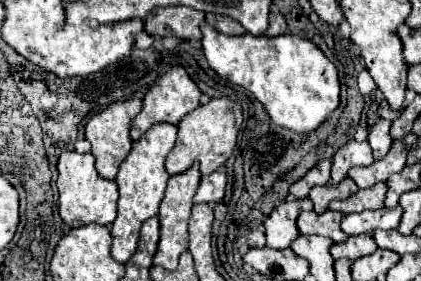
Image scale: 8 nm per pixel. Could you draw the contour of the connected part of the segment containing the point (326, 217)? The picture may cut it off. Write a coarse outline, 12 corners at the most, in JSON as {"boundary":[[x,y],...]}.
{"boundary":[[302,212],[296,220],[300,234],[320,234],[346,242],[340,230],[342,212]]}

